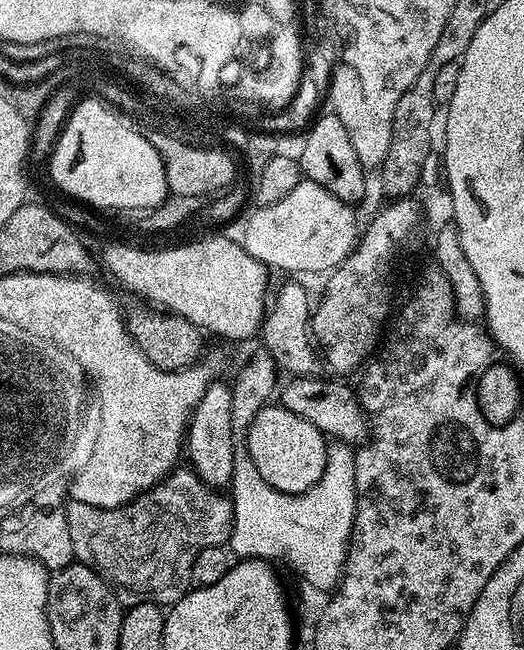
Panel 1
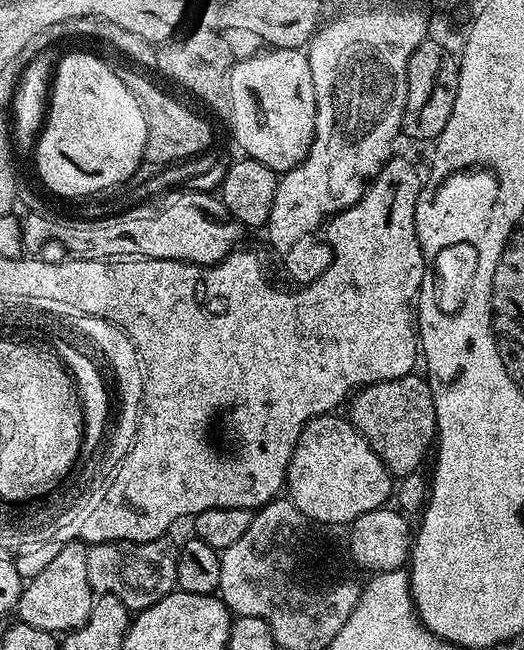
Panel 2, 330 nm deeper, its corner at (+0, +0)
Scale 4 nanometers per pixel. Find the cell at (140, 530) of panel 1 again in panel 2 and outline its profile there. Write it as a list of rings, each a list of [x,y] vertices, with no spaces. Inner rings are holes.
[[[161,538],[141,544],[115,540],[91,545],[86,558],[86,578],[93,593],[118,598],[129,610],[149,608],[154,602],[166,598],[176,588],[177,549],[171,548],[168,542]]]

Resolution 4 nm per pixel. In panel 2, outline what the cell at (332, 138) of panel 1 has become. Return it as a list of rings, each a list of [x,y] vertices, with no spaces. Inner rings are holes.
[[[274,48],[261,50],[245,60],[237,60],[228,77],[232,80],[229,100],[236,108],[236,133],[240,141],[237,149],[249,160],[262,162],[271,172],[283,174],[301,164],[308,156],[316,133],[316,95],[314,78],[310,78],[310,62],[299,48]]]

